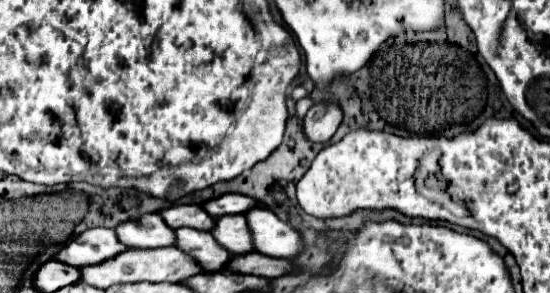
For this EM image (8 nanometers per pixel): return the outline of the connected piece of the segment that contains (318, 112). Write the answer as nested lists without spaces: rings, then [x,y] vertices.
[[[314,104],[304,118],[304,134],[310,142],[330,142],[340,120],[342,112],[336,104]]]

